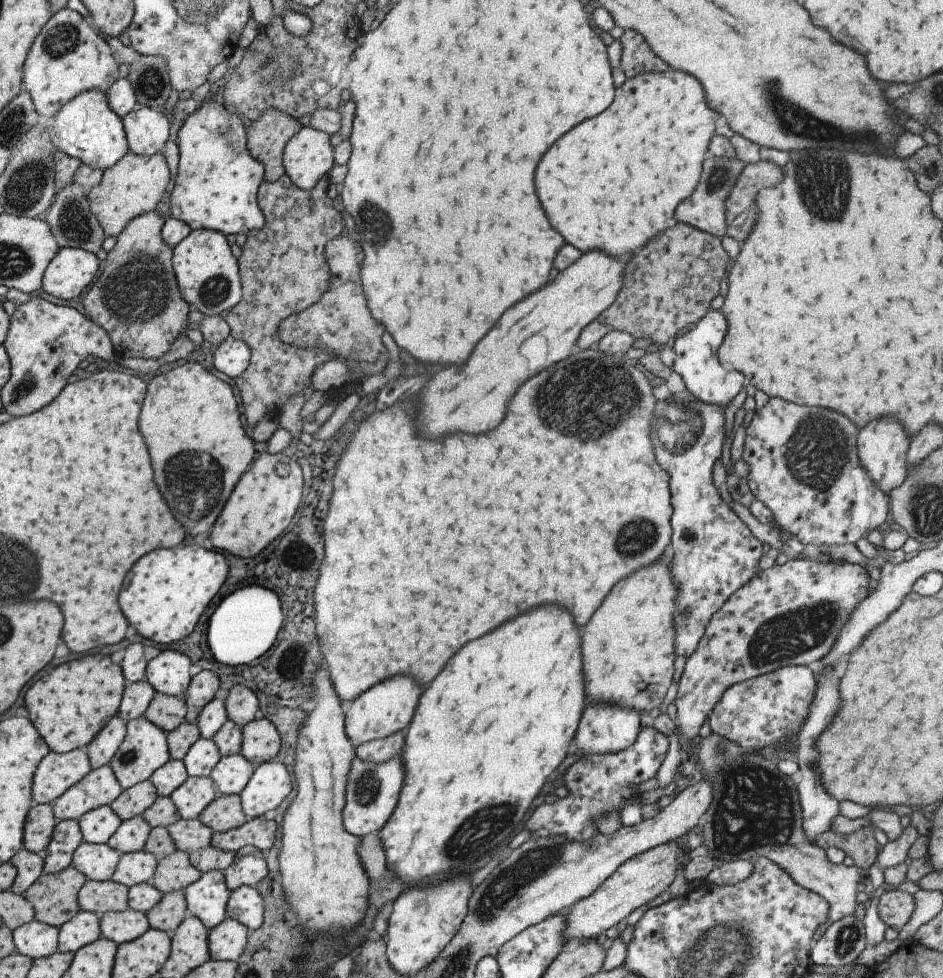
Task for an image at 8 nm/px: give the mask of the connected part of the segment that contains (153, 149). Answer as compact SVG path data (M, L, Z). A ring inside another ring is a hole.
M137 106L122 118L128 150L139 156L160 152L169 138L169 125L161 110Z

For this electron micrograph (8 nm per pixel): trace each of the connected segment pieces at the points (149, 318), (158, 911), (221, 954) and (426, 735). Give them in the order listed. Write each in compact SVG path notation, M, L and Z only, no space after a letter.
M153 210L140 214L121 229L113 249L103 260L99 277L94 278L81 298L85 316L106 332L117 356L159 360L185 325L189 324L186 322L188 304L180 297L173 274L172 248L164 243L160 235L164 220L157 215L159 212L165 220L168 216L166 211Z
M171 891L162 894L159 902L145 915L151 929L157 929L166 934L173 933L184 917L188 915L183 892Z
M225 917L206 936L208 953L216 961L236 961L243 952L249 930L235 919Z
M535 606L535 610L527 610L521 616L503 622L503 626L483 634L477 640L467 642L467 646L461 646L447 666L435 676L435 680L429 684L427 690L423 690L419 704L415 708L415 714L411 718L411 724L405 734L405 746L402 746L399 754L402 763L405 764L405 780L403 788L397 800L397 806L391 814L391 818L380 828L379 834L385 858L391 866L389 870L400 878L403 883L419 882L419 880L431 880L435 882L437 876L453 876L467 872L475 866L475 862L487 854L496 852L501 838L513 838L522 828L523 816L537 792L541 790L547 776L561 764L561 760L567 754L567 748L571 744L571 738L575 734L581 710L585 704L585 692L583 692L583 674L581 674L581 652L579 652L579 628L573 624L573 618L567 610L559 610L557 606Z

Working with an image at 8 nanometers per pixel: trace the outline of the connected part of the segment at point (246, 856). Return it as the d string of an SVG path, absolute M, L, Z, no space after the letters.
M251 846L236 851L233 862L222 871L226 887L232 891L241 885L252 887L257 884L268 873L263 855Z

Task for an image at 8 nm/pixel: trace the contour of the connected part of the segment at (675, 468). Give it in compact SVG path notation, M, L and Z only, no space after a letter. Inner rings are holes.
M683 388L681 394L671 395L666 400L656 400L654 402L654 409L651 413L650 418L650 427L649 435L654 459L658 465L668 474L669 477L669 490L670 490L670 503L672 506L672 515L670 516L671 520L671 561L670 564L670 575L676 589L678 590L676 596L676 606L672 612L672 619L674 620L675 625L675 635L674 635L674 651L676 656L681 655L687 658L695 649L698 644L698 640L702 637L704 626L707 624L707 621L710 619L710 616L720 609L720 606L730 597L731 593L734 593L739 587L742 587L754 574L757 574L759 568L757 568L757 562L761 554L761 543L751 536L749 530L745 523L743 523L733 511L721 500L721 497L718 495L718 490L715 488L715 485L712 481L712 466L714 462L719 460L721 456L721 446L723 446L723 437L725 436L724 428L725 424L723 423L723 409L717 405L708 405L707 403L701 402L699 399L696 399L688 392L687 388Z

